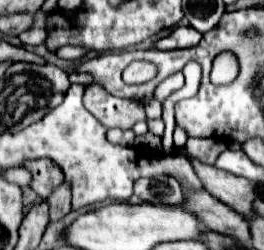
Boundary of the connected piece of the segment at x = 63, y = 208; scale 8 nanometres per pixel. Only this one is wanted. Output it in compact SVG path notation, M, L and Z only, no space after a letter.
M64 180L48 196L48 202L50 202L50 208L52 208L50 210L50 220L58 220L64 214L68 214L70 212L70 200L72 200L72 188L68 188L68 182Z

